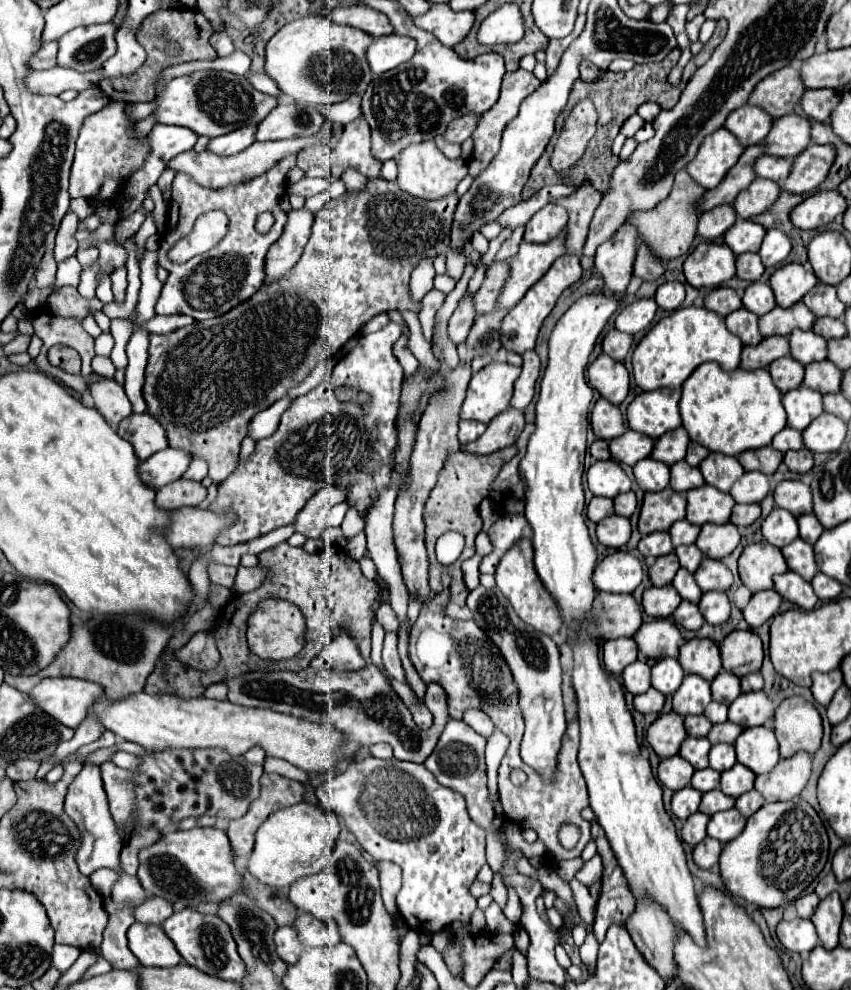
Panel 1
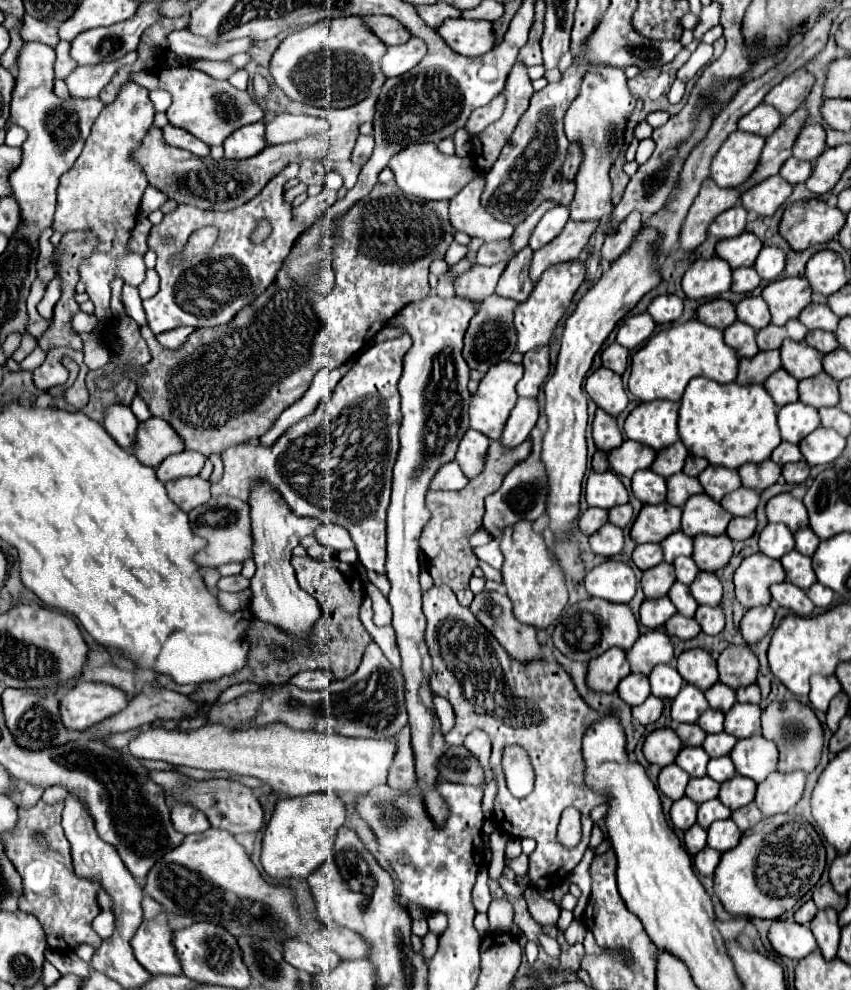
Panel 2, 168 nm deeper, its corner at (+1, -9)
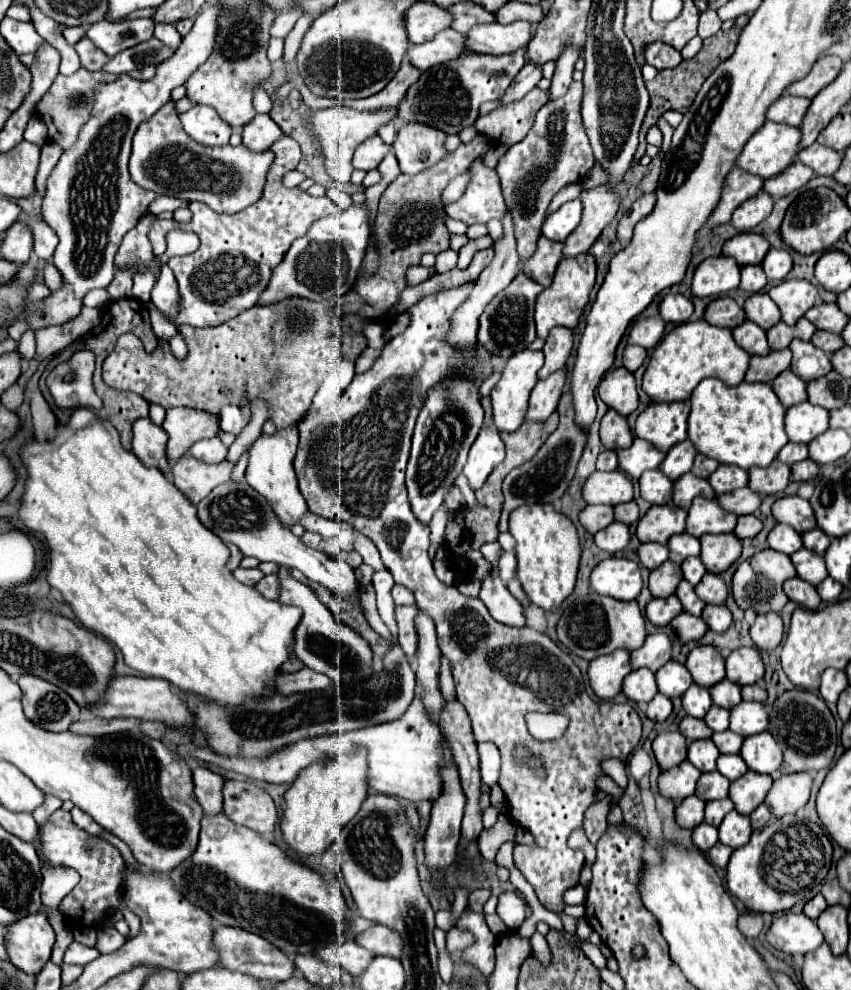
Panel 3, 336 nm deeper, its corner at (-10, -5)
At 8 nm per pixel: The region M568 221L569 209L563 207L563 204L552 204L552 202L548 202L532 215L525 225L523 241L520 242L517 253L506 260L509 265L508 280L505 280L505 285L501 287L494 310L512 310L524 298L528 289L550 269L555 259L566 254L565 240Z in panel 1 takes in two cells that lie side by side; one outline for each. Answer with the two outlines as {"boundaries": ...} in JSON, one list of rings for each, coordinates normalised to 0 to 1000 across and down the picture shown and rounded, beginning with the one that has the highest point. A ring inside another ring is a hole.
{"boundaries":[[[[644,204],[630,213],[617,227],[615,242],[620,245],[647,245],[666,230],[669,211],[662,206]]],[[[666,232],[647,245],[620,245],[612,243],[608,256],[600,258],[597,283],[589,290],[580,313],[602,313],[616,301],[620,292],[646,272],[655,260],[665,257],[664,242]]]]}

